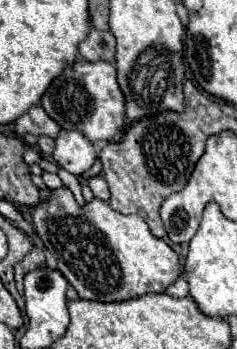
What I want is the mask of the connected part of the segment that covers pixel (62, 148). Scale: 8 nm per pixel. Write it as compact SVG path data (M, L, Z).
M61 130L55 144L57 146L55 146L53 158L55 158L57 166L65 168L67 172L71 172L75 176L89 170L97 160L95 146L79 130Z

